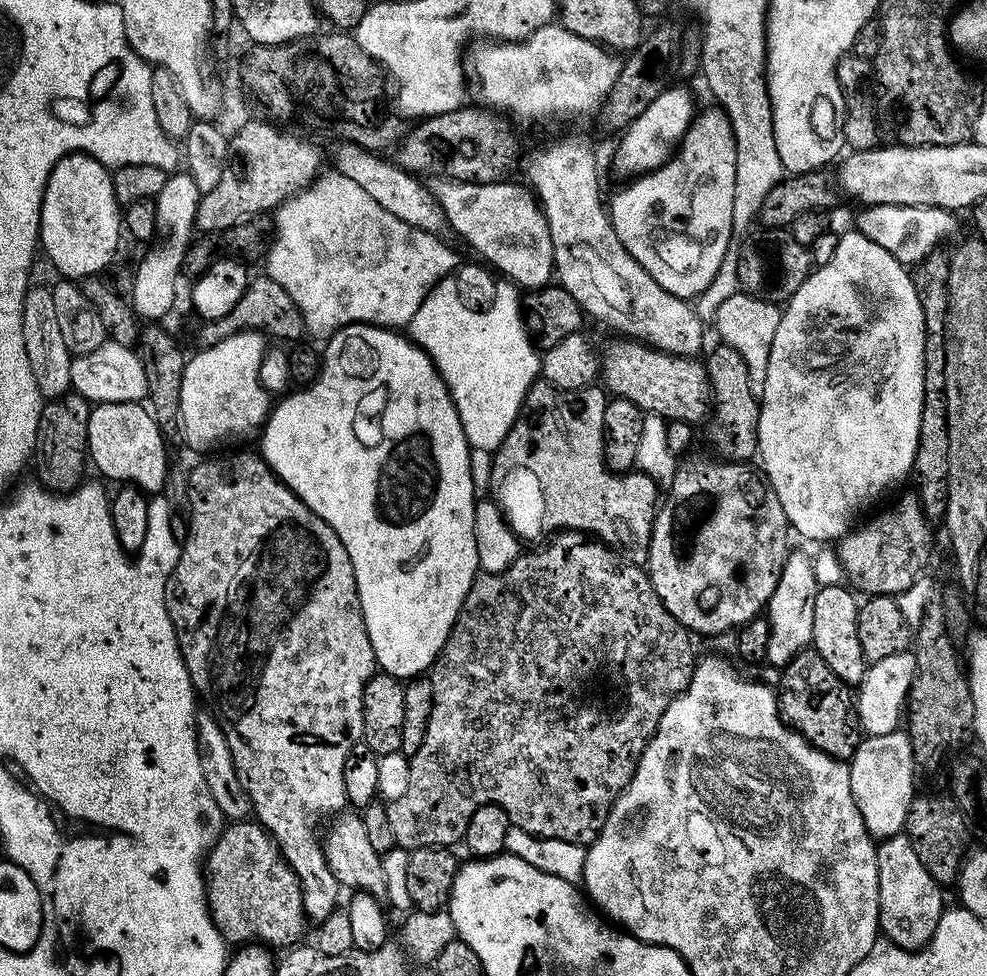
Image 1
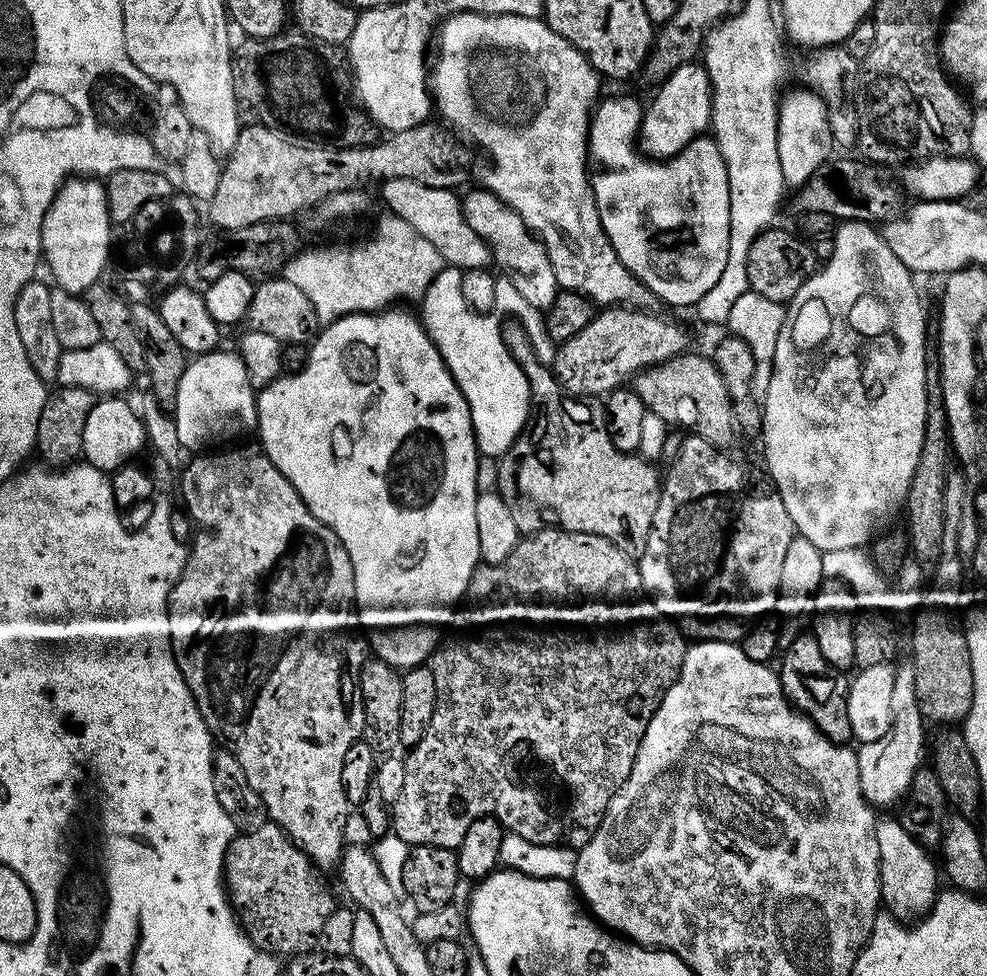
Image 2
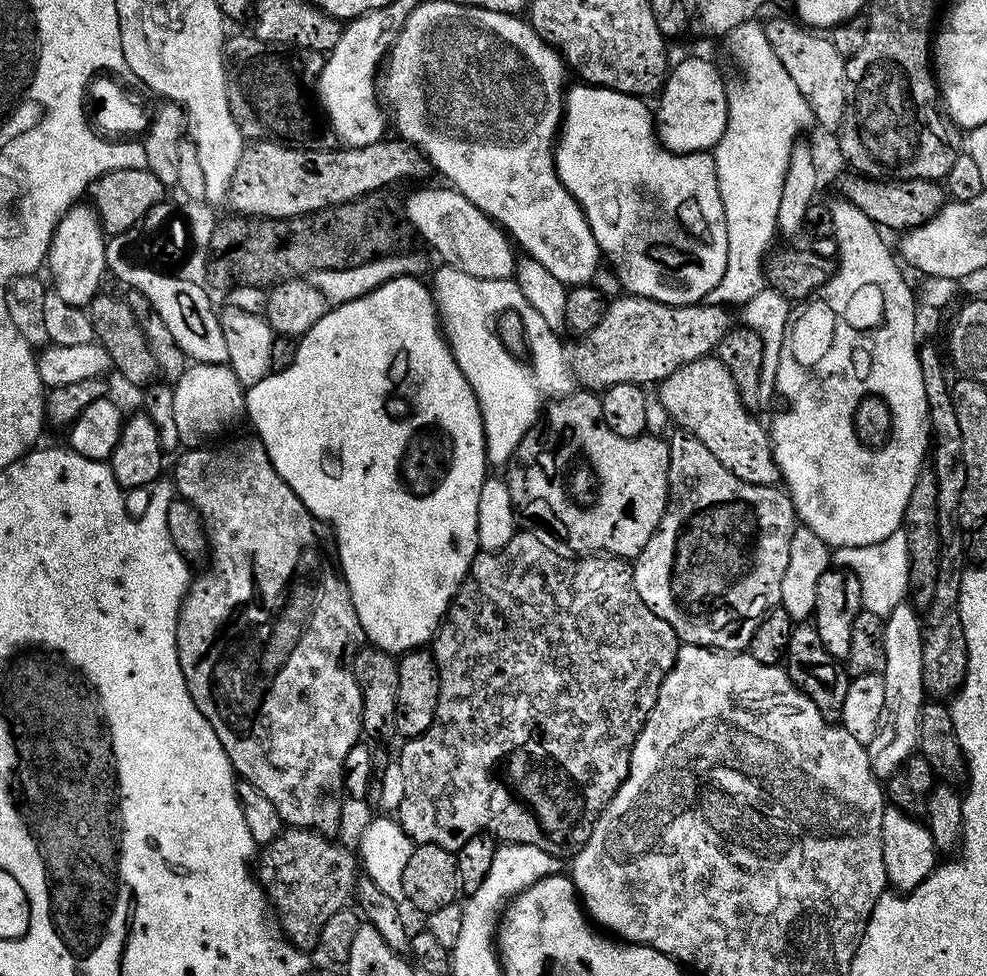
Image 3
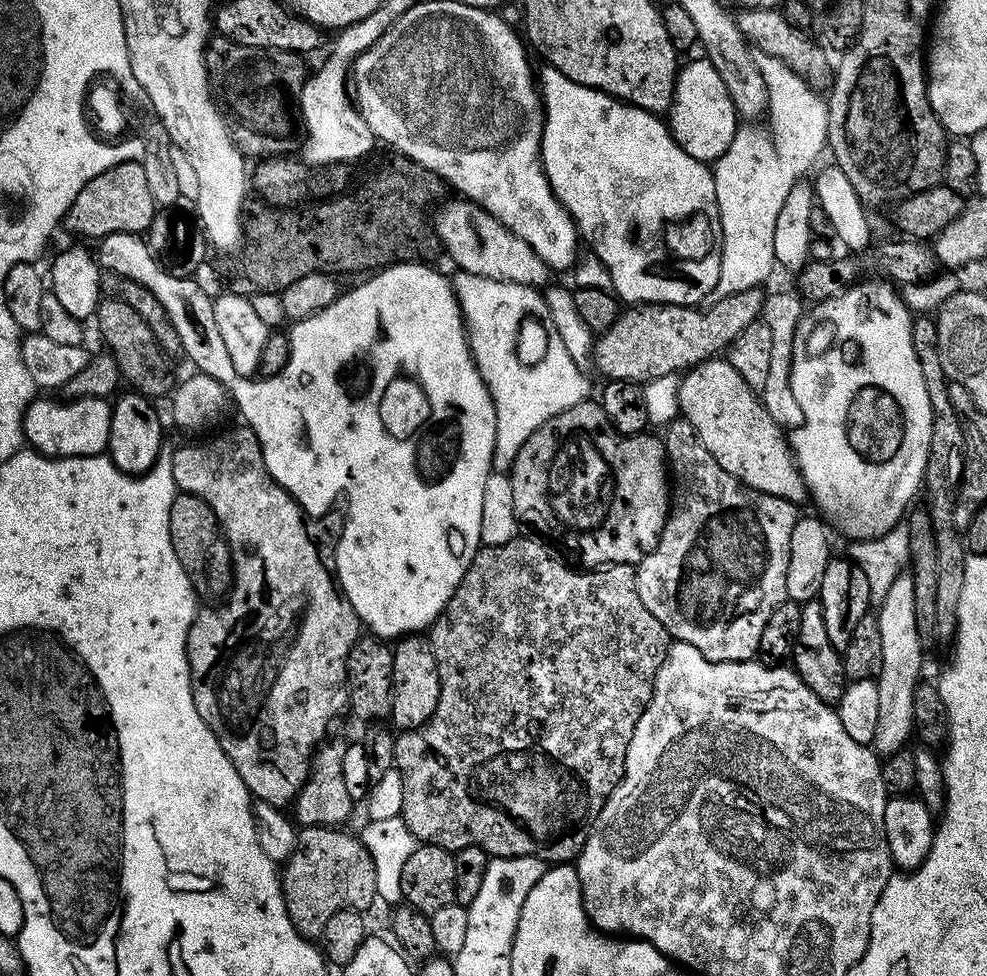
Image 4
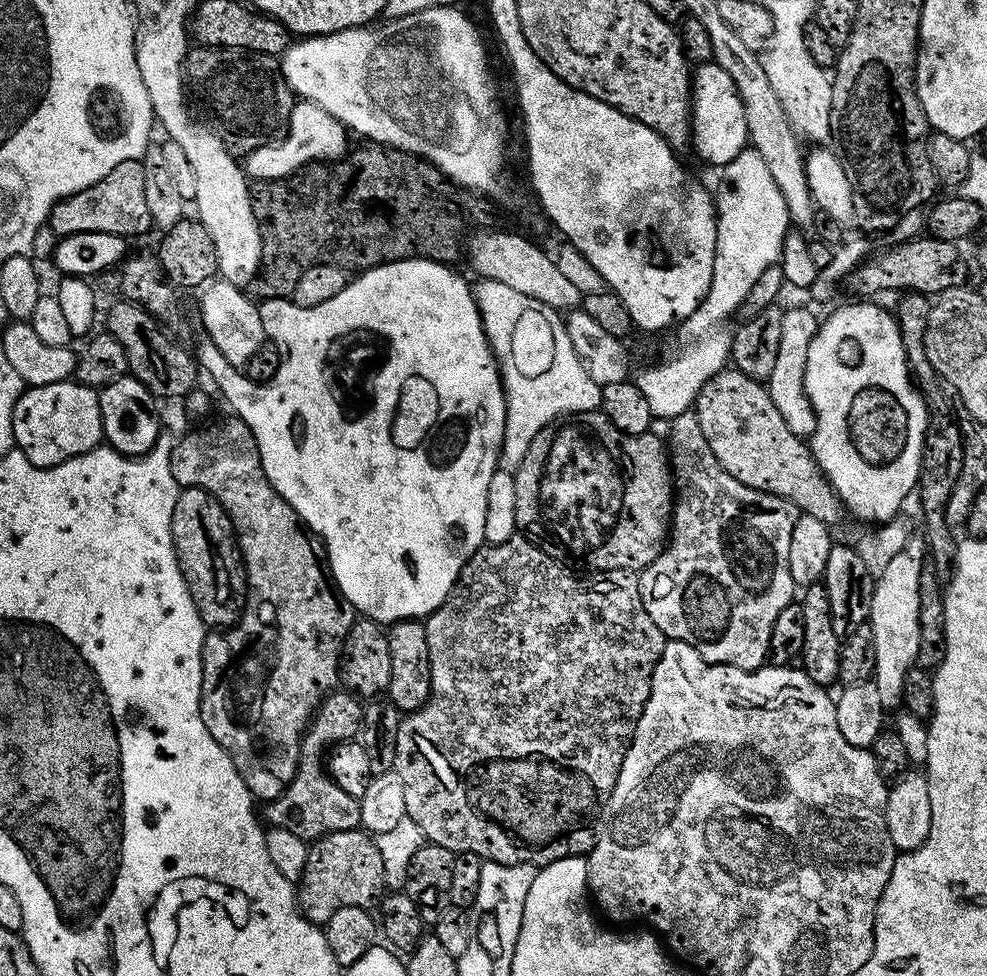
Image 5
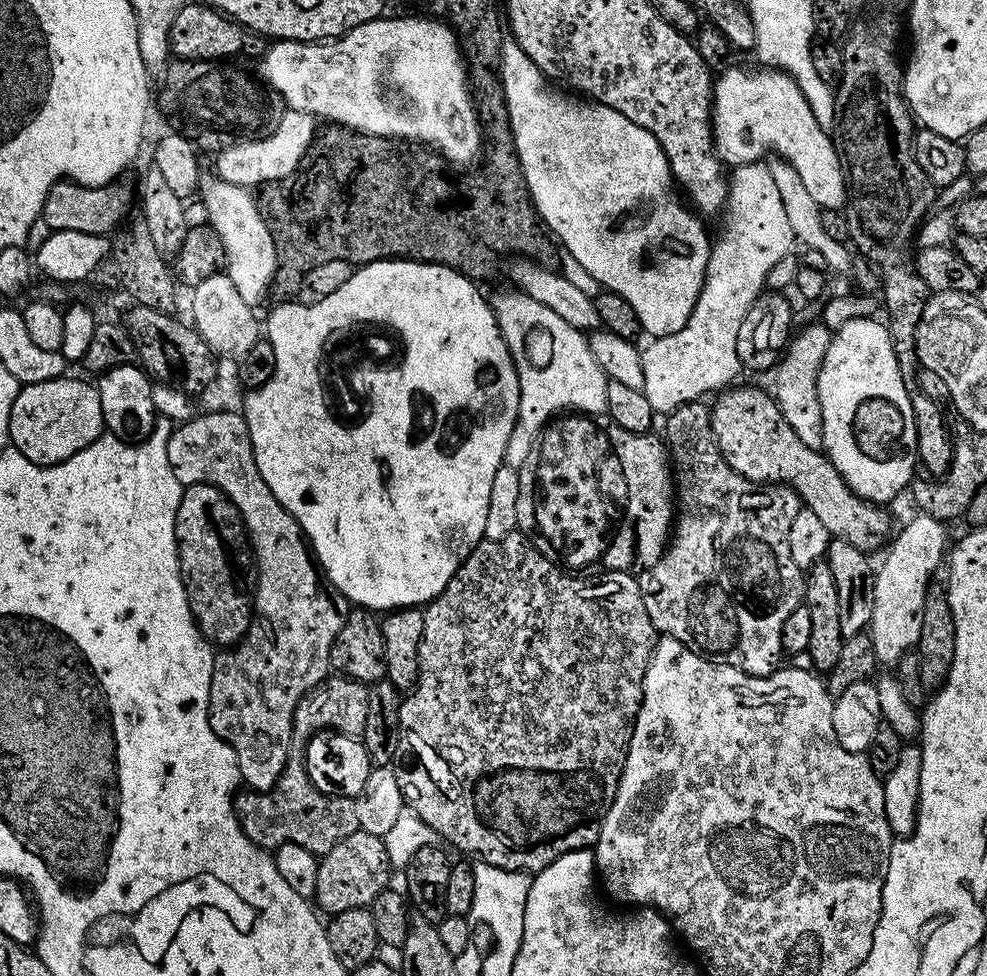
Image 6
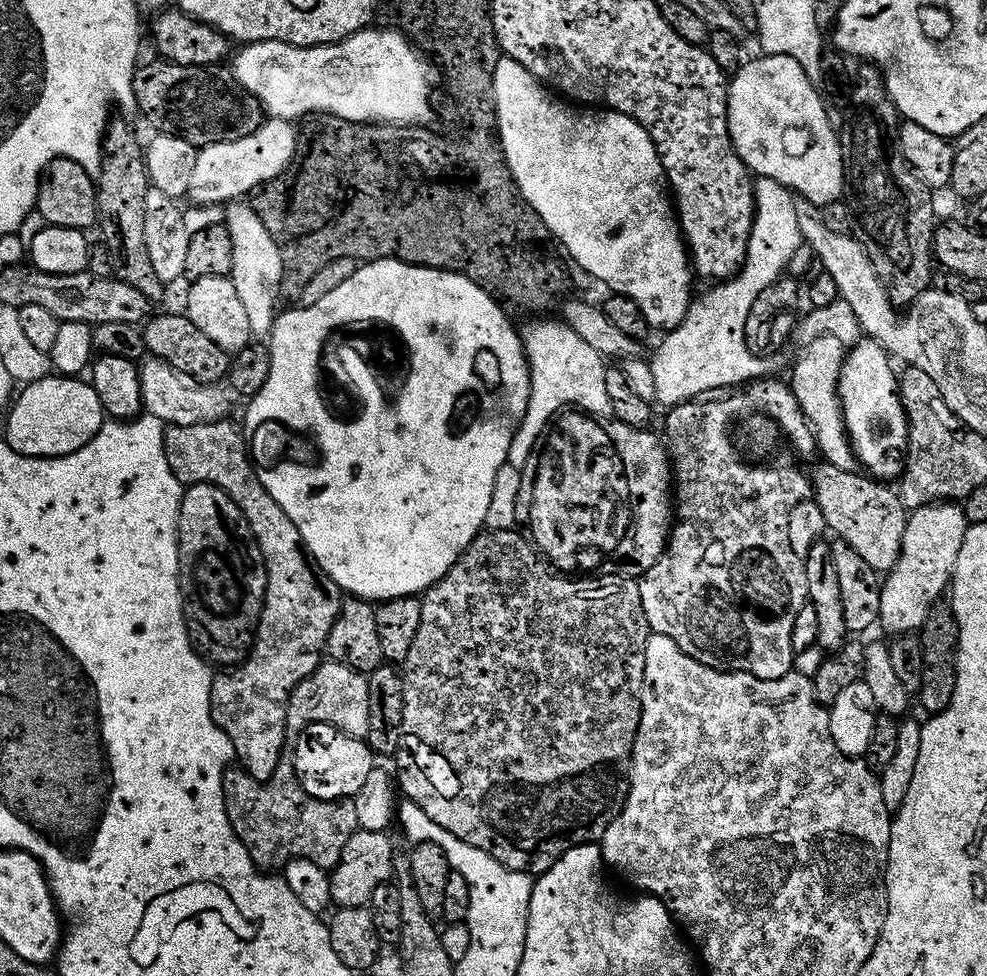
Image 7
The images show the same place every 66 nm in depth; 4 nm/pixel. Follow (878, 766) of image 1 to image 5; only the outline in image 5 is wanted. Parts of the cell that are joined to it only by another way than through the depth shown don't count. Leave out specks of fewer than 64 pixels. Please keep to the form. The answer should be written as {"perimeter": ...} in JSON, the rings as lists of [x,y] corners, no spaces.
{"perimeter":[[[911,538],[894,558],[885,562],[885,569],[875,577],[876,589],[872,599],[870,623],[874,630],[876,650],[876,674],[874,682],[885,710],[899,709],[908,672],[920,655],[920,631],[918,630],[918,586],[926,563],[926,544],[923,539]]]}

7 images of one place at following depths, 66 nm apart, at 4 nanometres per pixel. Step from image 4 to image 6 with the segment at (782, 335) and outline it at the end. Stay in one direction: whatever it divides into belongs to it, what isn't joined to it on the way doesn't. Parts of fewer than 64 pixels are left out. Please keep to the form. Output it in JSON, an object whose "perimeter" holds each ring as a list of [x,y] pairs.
{"perimeter":[[[823,322],[808,324],[797,331],[788,341],[788,347],[782,353],[782,359],[774,369],[776,388],[774,395],[776,405],[782,410],[786,422],[790,422],[790,430],[806,442],[806,446],[817,450],[824,446],[824,419],[822,406],[818,402],[818,372],[824,361],[826,350],[832,341],[833,329]]]}

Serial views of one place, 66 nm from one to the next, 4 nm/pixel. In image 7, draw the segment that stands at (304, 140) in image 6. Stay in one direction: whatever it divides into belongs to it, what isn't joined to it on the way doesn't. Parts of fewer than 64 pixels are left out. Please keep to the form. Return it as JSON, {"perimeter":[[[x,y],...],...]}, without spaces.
{"perimeter":[[[268,118],[254,134],[203,145],[196,154],[194,174],[190,174],[187,199],[196,204],[223,205],[243,197],[243,192],[251,193],[293,163],[297,139],[297,129],[289,121]]]}

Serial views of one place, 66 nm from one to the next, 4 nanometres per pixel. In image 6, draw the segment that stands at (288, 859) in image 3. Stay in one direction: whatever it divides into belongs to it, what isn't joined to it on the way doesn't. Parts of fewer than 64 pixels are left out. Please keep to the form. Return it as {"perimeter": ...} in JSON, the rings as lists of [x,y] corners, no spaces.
{"perimeter":[[[354,832],[319,857],[319,862],[318,886],[314,900],[321,913],[335,914],[342,910],[369,907],[378,894],[382,894],[389,887],[390,865],[382,836]]]}

